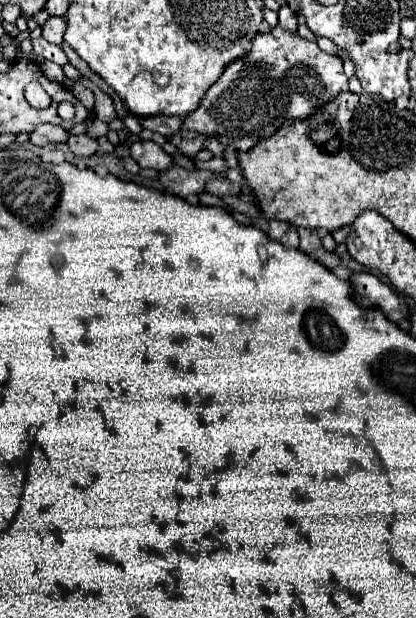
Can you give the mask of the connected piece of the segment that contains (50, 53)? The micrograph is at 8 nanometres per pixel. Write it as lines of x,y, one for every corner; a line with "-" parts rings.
37,38
37,40
31,40
31,42
33,42
33,50
35,50
35,54
39,54
41,58
51,60
51,62
61,64
61,66
67,64
67,56
65,56
65,52
63,52
59,46
47,42
45,38

